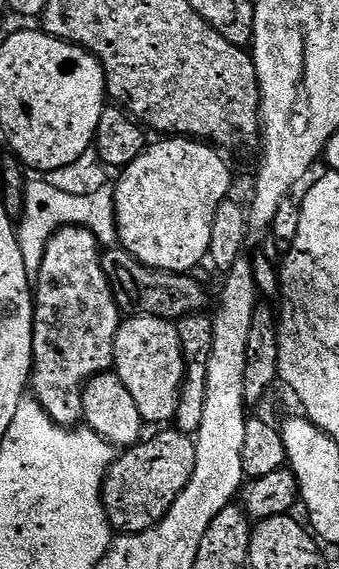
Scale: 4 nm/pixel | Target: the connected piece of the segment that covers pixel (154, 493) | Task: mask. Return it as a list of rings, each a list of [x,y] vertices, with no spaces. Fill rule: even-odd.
[[[174,427],[166,428],[170,429],[156,434],[151,441],[142,439],[127,448],[110,464],[106,473],[103,485],[106,518],[110,520],[111,530],[119,534],[143,533],[158,525],[163,512],[176,503],[180,491],[184,491],[192,475],[196,463],[194,437],[179,433]]]

